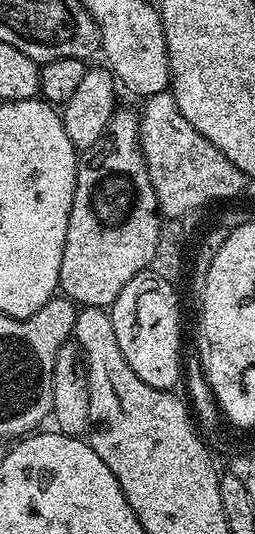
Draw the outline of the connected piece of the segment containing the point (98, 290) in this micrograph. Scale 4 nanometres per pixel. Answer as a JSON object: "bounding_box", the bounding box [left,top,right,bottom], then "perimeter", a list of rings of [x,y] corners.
{"bounding_box":[58,107,160,308],"perimeter":[[[119,107],[114,112],[106,134],[98,141],[90,156],[78,165],[76,190],[72,210],[68,214],[68,234],[64,238],[64,254],[60,258],[58,287],[65,299],[73,300],[83,308],[105,308],[116,302],[120,290],[142,272],[150,268],[156,254],[156,240],[160,238],[160,209],[158,199],[148,176],[146,158],[142,153],[139,134],[140,116],[137,111]]]}

